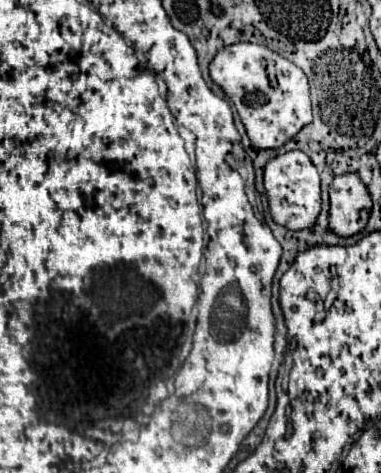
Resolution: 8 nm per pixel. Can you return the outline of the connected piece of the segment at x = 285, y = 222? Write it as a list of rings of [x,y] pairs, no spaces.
[[[288,151],[270,159],[264,167],[264,189],[272,219],[292,231],[314,225],[320,213],[320,177],[304,151]]]

